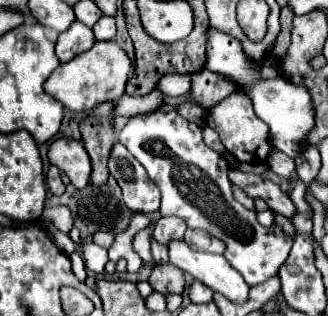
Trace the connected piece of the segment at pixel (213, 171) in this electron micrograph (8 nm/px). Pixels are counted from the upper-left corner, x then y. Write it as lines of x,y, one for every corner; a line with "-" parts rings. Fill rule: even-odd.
178,113
142,115
142,117
130,119
130,123
120,131
118,139
140,161
140,165
146,169
148,177
158,185
158,189
162,193
162,207
160,207
162,215
176,215
176,217
184,219
190,229
202,229
208,235
214,235
220,241
224,241
226,243
224,257
236,271
240,271
240,275
244,277
244,281
250,287
260,285
278,273
278,267
286,261
288,251
292,247
292,237
286,235
278,223
274,223
270,227
260,225
256,219
256,211
242,207
234,199
232,183
228,181
228,161
204,145
202,131
196,123
186,121

